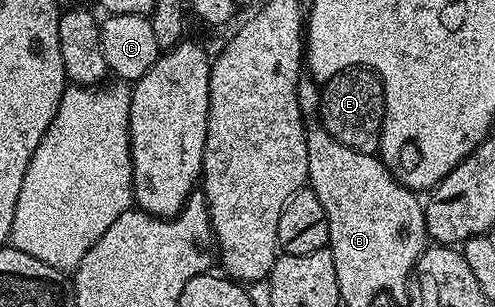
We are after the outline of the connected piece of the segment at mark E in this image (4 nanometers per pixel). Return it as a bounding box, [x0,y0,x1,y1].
[320,68,384,153]

